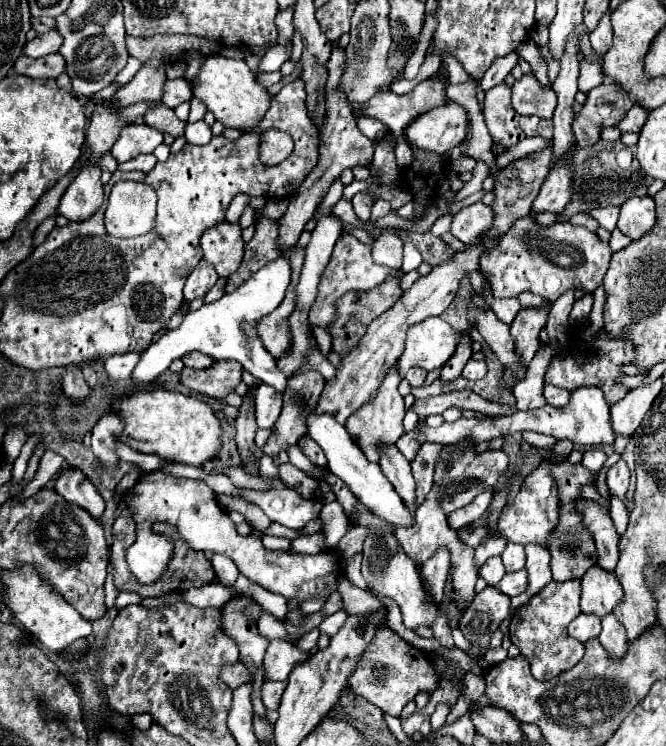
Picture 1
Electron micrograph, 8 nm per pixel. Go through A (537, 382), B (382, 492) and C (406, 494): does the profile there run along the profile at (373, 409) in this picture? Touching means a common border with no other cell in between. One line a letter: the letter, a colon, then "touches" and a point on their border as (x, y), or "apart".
A: apart
B: touches (358, 446)
C: touches (383, 450)

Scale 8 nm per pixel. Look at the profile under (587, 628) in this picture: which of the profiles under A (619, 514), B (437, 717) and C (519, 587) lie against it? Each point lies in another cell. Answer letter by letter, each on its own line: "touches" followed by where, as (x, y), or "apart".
A: apart
B: apart
C: apart

